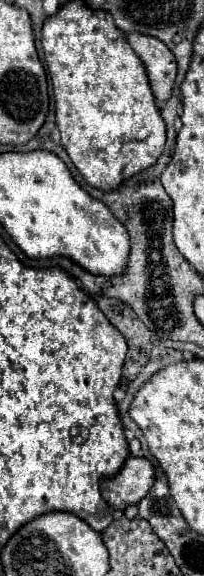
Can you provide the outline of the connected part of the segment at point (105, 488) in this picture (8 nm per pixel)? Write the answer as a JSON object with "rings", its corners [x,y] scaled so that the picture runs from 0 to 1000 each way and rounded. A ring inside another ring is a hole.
{"rings":[[[632,793],[583,821],[495,835],[495,856],[544,880],[603,887],[623,877],[681,873],[691,863],[711,863],[711,856],[740,849],[750,835],[750,807],[721,797]]]}

